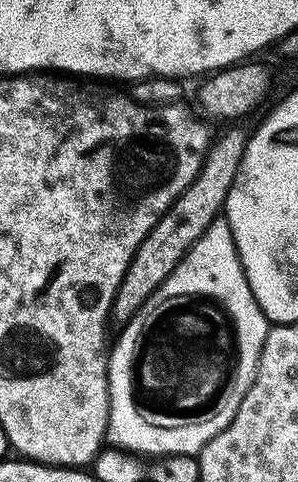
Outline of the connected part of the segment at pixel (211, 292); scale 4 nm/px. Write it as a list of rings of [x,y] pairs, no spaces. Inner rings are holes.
[[[220,216],[211,224],[202,239],[191,247],[189,254],[153,294],[149,303],[143,305],[141,311],[122,329],[121,338],[112,347],[109,379],[111,416],[108,420],[106,443],[114,449],[141,458],[153,456],[152,459],[160,460],[171,457],[200,457],[202,450],[219,436],[219,432],[227,432],[243,405],[247,392],[251,392],[270,329],[269,317],[263,312],[263,308],[259,308],[255,292],[251,292],[251,284],[245,275],[235,236],[229,227],[229,219]],[[189,298],[214,298],[227,308],[231,318],[237,322],[237,330],[241,330],[241,350],[235,357],[241,361],[241,371],[233,372],[233,379],[223,388],[223,396],[216,402],[217,413],[210,422],[198,424],[196,427],[173,428],[167,424],[159,426],[151,422],[137,404],[135,360],[140,361],[144,355],[148,330],[158,316],[159,309],[175,300]]]

